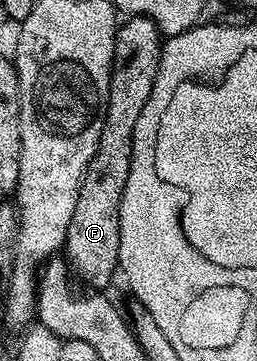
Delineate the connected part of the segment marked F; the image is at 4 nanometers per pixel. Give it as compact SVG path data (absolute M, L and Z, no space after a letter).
M129 17L124 21L119 23L116 32L110 96L106 104L102 136L78 188L78 204L74 204L74 216L70 216L66 240L62 247L71 273L75 277L77 274L88 285L85 287L96 292L107 291L112 277L118 274L120 201L126 188L126 176L130 176L134 124L138 124L138 116L142 116L142 108L146 108L146 100L150 100L150 92L158 76L162 45L162 35L154 20Z

